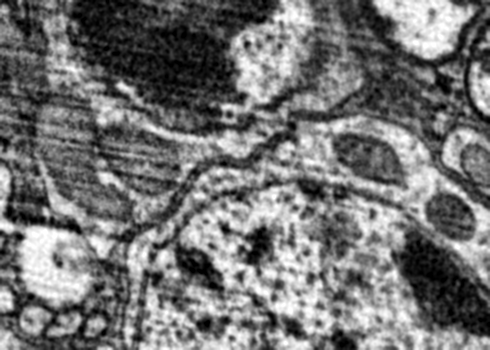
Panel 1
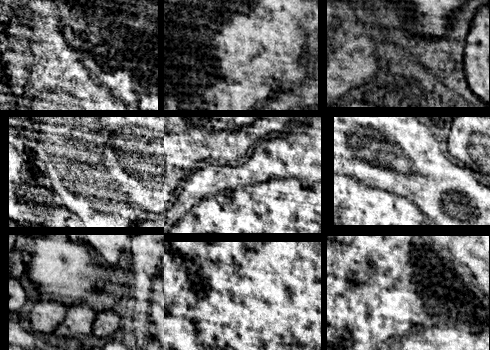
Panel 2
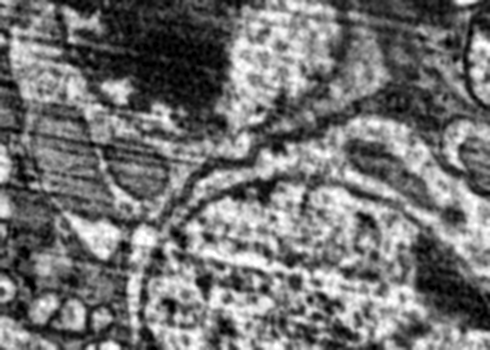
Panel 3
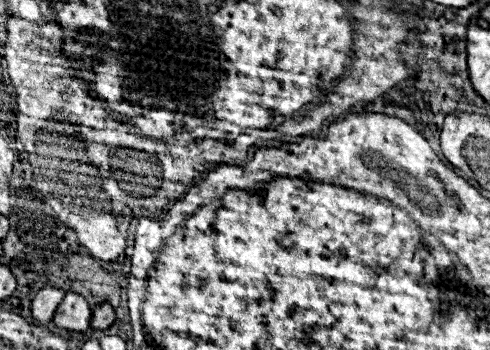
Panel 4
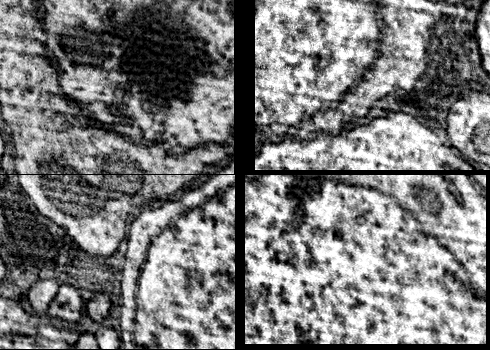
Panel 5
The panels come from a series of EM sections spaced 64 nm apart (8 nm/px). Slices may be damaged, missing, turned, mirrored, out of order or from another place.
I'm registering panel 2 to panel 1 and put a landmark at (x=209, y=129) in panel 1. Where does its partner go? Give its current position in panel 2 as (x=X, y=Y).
(x=203, y=128)

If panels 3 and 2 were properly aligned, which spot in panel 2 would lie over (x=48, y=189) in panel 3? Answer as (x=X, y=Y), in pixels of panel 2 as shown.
(x=56, y=182)

